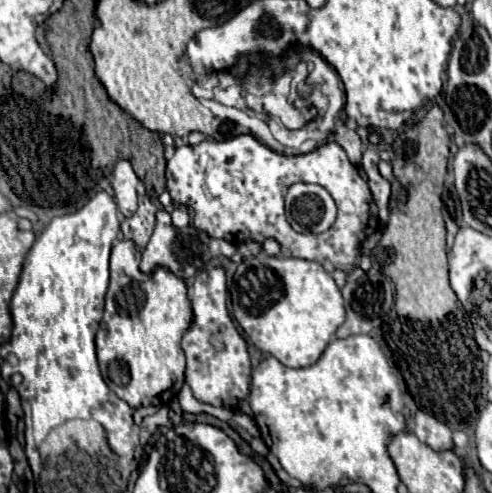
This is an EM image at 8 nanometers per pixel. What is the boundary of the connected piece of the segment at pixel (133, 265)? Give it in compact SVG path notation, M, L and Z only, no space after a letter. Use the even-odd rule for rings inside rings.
M123 239L113 245L109 262L109 286L105 296L107 299L107 295L111 295L111 303L119 303L119 299L115 299L115 293L133 280L137 281L139 263L137 255L141 253L133 241Z

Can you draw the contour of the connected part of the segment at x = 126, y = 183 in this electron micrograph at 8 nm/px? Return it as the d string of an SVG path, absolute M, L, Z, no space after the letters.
M119 161L115 165L115 171L113 171L113 191L115 191L115 201L117 201L117 207L119 211L125 215L125 217L131 217L135 211L137 211L137 175L131 167L129 161Z

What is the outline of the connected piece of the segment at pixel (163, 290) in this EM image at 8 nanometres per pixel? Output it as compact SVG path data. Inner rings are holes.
M167 269L141 275L139 291L143 291L143 299L139 301L143 307L135 315L111 311L111 319L107 319L104 302L103 321L97 331L97 359L109 389L131 407L165 405L179 393L185 381L181 337L191 323L191 303L185 283Z

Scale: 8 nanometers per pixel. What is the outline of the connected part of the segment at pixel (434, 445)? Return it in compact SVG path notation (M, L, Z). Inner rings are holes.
M415 413L413 431L419 441L423 441L425 445L429 445L435 451L447 451L447 449L455 447L453 439L451 439L451 429L427 413Z

